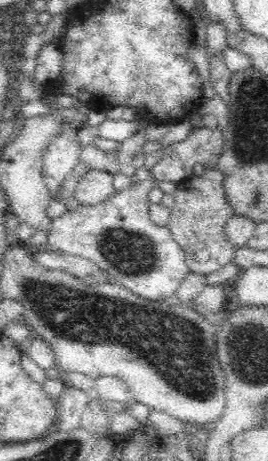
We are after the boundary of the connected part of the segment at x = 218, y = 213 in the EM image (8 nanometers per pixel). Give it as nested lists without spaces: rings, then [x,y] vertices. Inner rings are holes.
[[[211,165],[205,169],[203,175],[197,177],[191,176],[189,180],[178,183],[174,192],[175,205],[171,210],[170,231],[174,240],[183,250],[185,261],[193,273],[201,273],[203,275],[212,274],[218,269],[223,269],[226,265],[234,263],[239,246],[232,243],[226,234],[225,226],[229,220],[236,215],[234,209],[228,205],[228,199],[224,190],[224,176],[219,165]]]

